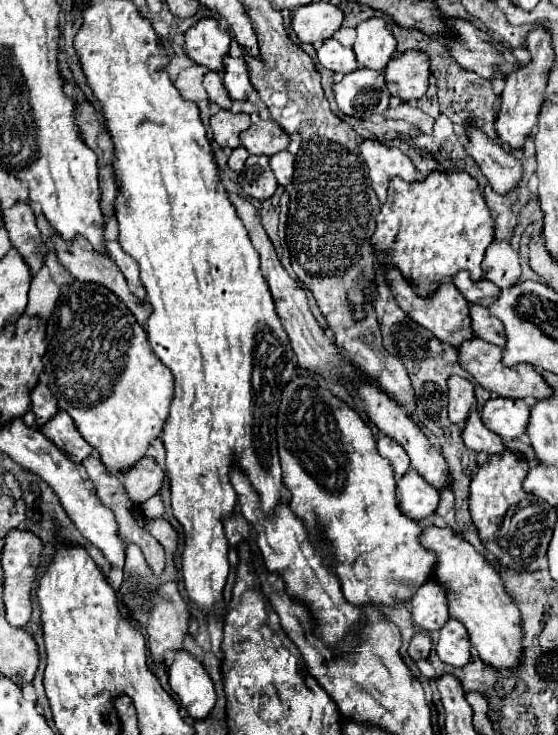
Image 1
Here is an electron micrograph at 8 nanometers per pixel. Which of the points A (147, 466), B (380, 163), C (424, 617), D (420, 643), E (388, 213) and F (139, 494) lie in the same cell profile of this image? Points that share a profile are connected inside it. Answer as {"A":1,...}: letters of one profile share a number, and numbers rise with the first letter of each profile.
{"A":1,"B":2,"C":3,"D":4,"E":5,"F":1}

